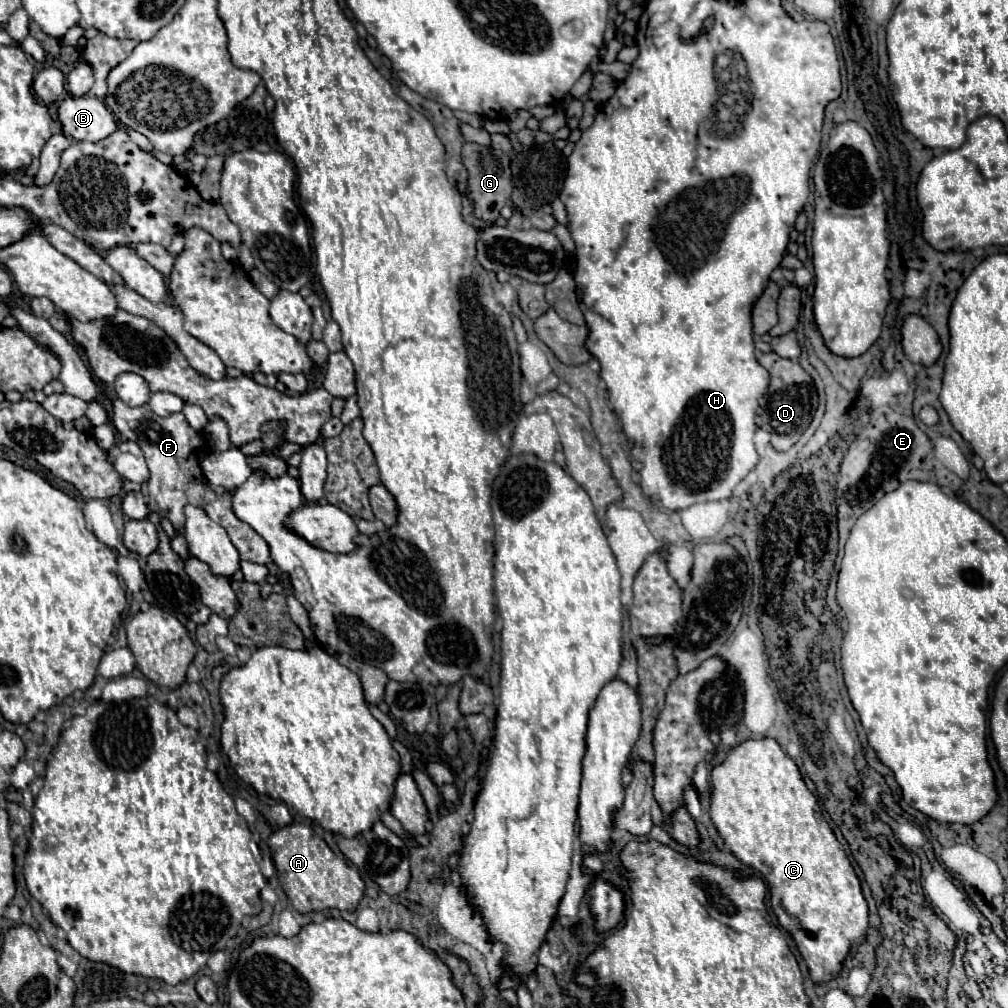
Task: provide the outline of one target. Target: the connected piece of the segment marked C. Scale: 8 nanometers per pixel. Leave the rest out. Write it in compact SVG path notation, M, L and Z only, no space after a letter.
M749 738L731 748L721 764L713 766L709 796L709 814L717 832L741 862L761 872L769 882L771 908L779 918L779 924L793 936L809 966L813 982L823 982L837 976L851 946L863 942L869 912L861 894L859 878L829 824L821 820L823 816L819 812L817 798L807 790L797 764L781 750L775 738Z

